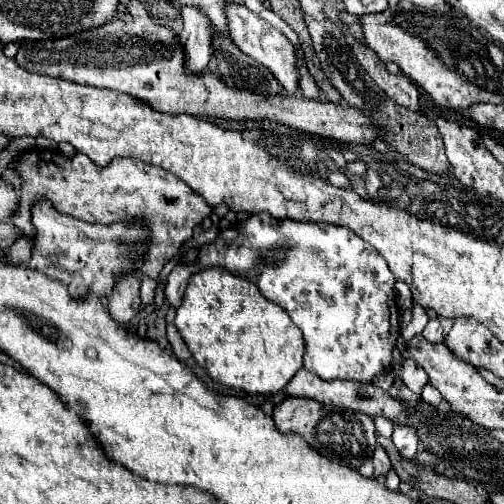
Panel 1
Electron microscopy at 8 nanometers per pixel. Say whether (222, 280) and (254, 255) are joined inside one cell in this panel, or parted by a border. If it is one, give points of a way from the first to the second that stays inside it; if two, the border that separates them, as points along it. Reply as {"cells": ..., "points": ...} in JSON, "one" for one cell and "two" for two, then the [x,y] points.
{"cells":"two","points":[[196,272],[202,268],[219,265],[227,268],[229,272],[241,276],[241,278],[245,278],[249,282],[253,282],[258,288]]}

